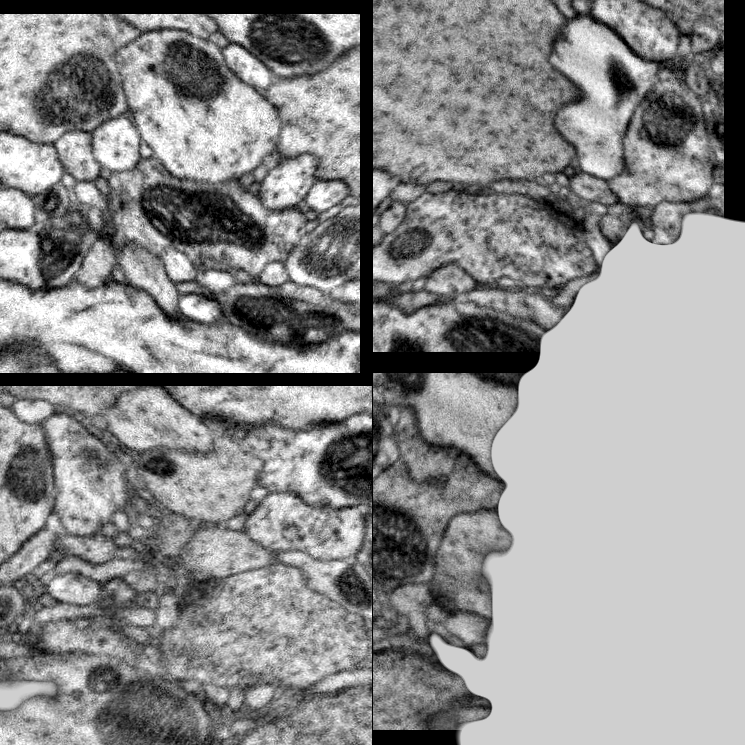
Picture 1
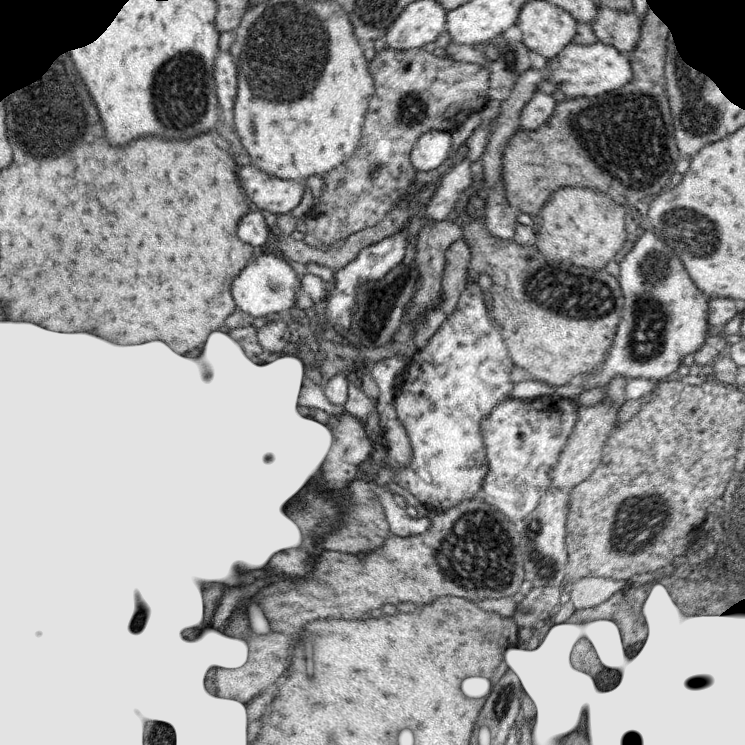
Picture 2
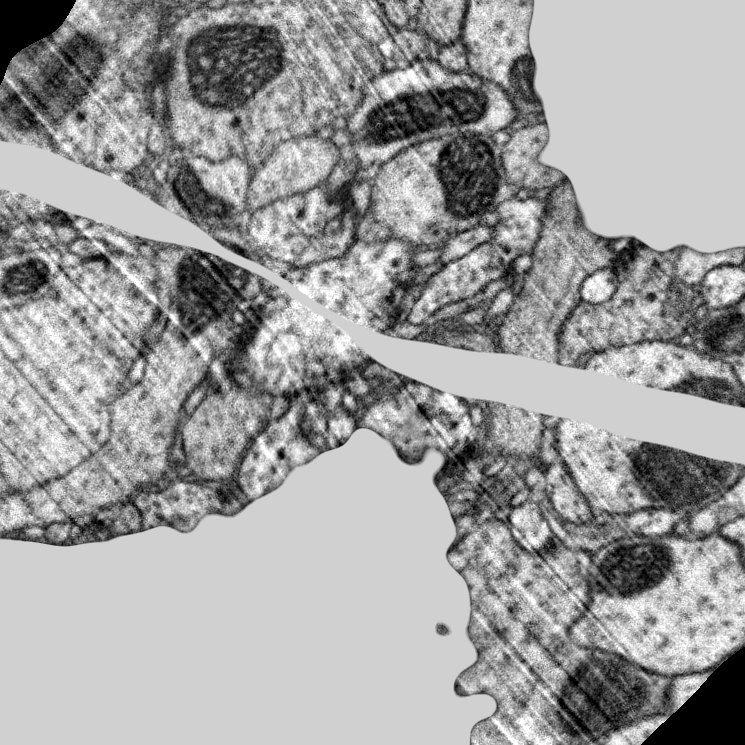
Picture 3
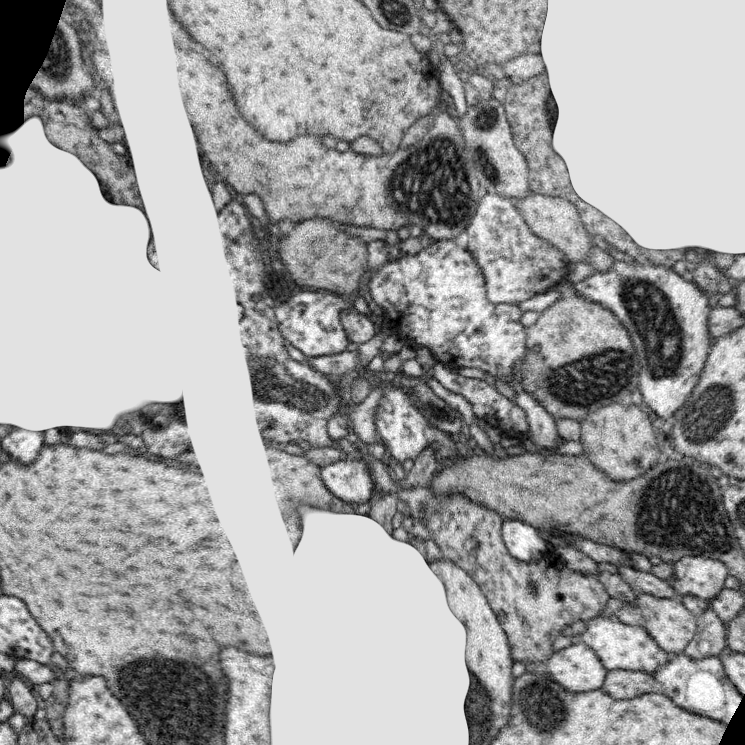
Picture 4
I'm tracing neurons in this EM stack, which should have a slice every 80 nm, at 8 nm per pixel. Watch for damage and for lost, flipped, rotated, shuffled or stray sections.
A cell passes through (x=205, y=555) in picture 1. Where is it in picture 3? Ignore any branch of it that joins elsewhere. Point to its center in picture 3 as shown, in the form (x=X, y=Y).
(x=305, y=166)

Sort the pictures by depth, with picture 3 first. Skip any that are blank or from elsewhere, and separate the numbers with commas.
3, 4, 2, 1

